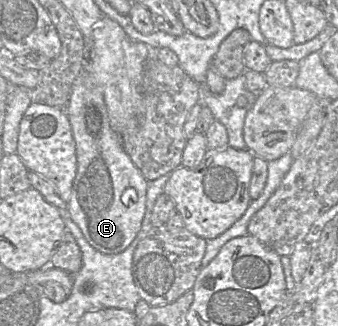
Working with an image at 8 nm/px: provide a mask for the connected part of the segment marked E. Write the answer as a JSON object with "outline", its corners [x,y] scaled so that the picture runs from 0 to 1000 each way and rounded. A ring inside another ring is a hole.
{"outline":[[[254,212],[222,242],[189,337],[210,383],[228,488],[228,534],[198,623],[204,660],[278,764],[317,782],[355,779],[414,712],[441,558],[370,463],[358,420],[331,396],[299,273],[275,264]]]}

